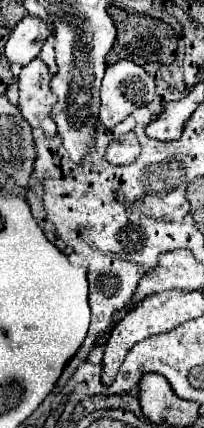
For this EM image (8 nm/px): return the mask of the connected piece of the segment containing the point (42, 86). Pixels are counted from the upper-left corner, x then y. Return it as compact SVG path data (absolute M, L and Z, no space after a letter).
M34 59L28 65L22 67L20 79L20 113L22 117L36 129L42 129L42 133L52 139L56 135L56 123L48 117L48 109L52 109L52 97L50 91L50 77L48 69L44 69L44 63Z

